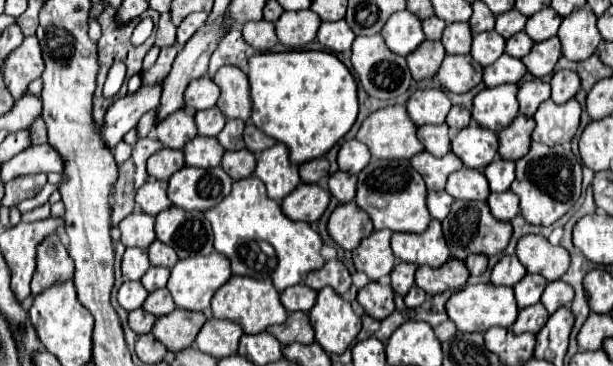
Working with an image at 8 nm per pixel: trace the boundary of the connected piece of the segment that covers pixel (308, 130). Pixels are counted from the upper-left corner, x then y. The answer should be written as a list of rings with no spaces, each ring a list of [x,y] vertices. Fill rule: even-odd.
[[[284,51],[284,53],[260,53],[248,59],[248,81],[252,115],[250,121],[266,135],[282,141],[290,151],[294,165],[306,163],[316,157],[324,157],[354,125],[358,115],[356,81],[348,67],[328,51]]]

